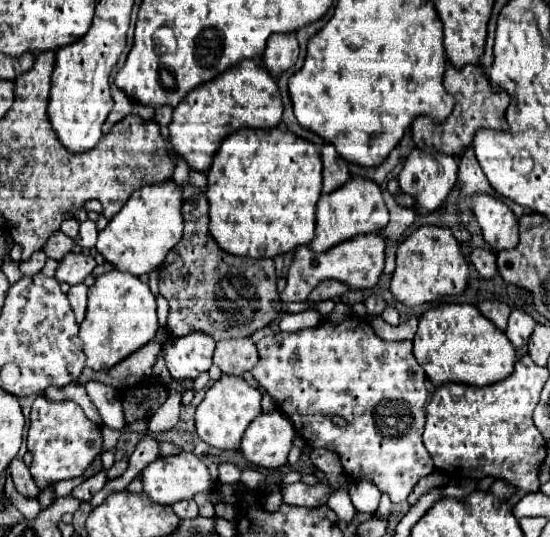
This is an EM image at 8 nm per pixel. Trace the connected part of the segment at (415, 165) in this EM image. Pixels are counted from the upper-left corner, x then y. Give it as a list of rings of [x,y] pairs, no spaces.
[[[417,148],[411,150],[411,156],[405,160],[403,170],[399,172],[399,188],[403,190],[403,194],[411,196],[415,200],[413,208],[419,216],[427,216],[435,210],[439,210],[445,202],[445,198],[449,196],[449,192],[455,188],[457,182],[457,158],[455,156],[447,156],[447,154],[425,154]]]

